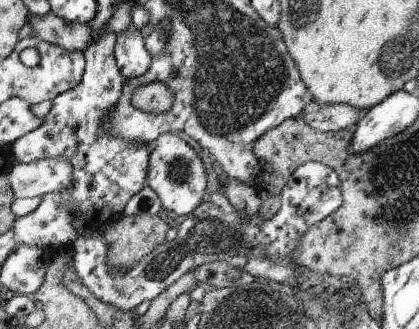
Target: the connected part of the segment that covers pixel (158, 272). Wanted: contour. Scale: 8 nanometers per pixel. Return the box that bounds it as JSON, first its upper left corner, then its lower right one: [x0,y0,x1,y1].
[71,161,341,311]

